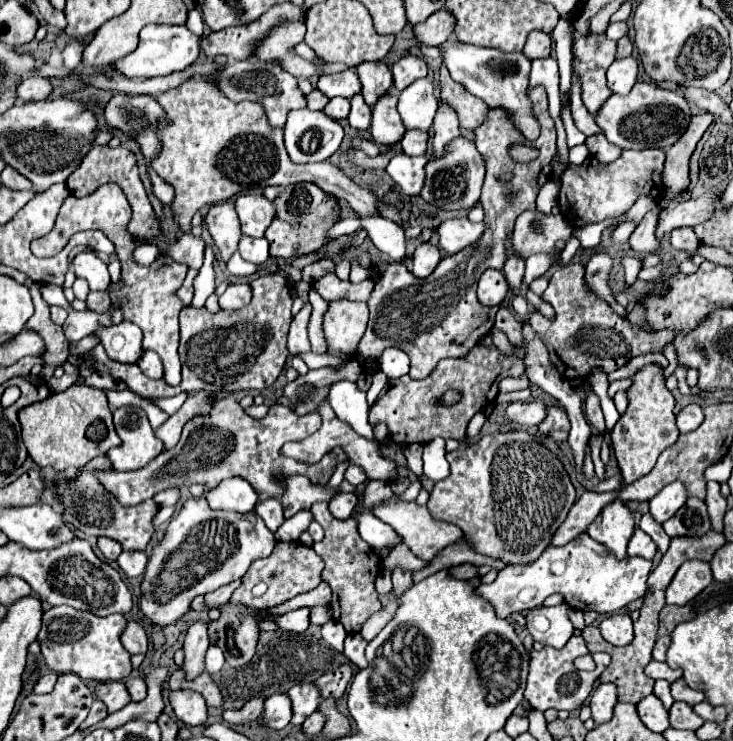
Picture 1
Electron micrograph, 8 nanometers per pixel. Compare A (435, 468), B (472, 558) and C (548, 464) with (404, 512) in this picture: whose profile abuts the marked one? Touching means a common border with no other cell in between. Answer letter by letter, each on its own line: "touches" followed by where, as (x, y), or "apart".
A: apart
B: touches (444, 548)
C: touches (444, 521)

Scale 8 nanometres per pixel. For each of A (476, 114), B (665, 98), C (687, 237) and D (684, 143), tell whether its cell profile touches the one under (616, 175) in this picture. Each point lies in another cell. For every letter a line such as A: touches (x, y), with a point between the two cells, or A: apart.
A: apart
B: touches (644, 148)
C: apart
D: touches (664, 160)

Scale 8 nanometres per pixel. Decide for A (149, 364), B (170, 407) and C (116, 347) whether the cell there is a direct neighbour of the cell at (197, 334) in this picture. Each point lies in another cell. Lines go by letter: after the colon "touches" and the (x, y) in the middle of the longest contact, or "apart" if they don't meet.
A: touches (145, 375)
B: touches (171, 396)
C: touches (112, 358)

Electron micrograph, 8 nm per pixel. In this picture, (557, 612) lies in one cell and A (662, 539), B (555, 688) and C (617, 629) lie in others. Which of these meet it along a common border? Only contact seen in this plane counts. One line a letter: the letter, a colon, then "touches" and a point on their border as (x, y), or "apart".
A: apart
B: touches (558, 648)
C: apart

